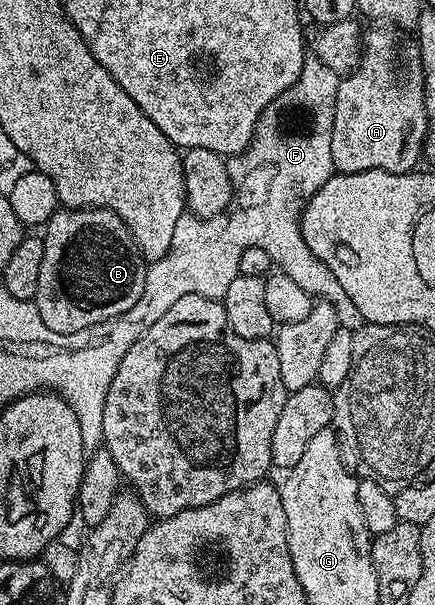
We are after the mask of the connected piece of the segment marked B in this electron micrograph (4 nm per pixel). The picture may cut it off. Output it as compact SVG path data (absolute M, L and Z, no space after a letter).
M61 207L43 225L42 239L42 271L38 274L38 294L34 303L42 322L46 322L50 330L58 330L62 334L86 330L86 326L126 314L126 310L142 298L148 264L122 218L110 209Z

